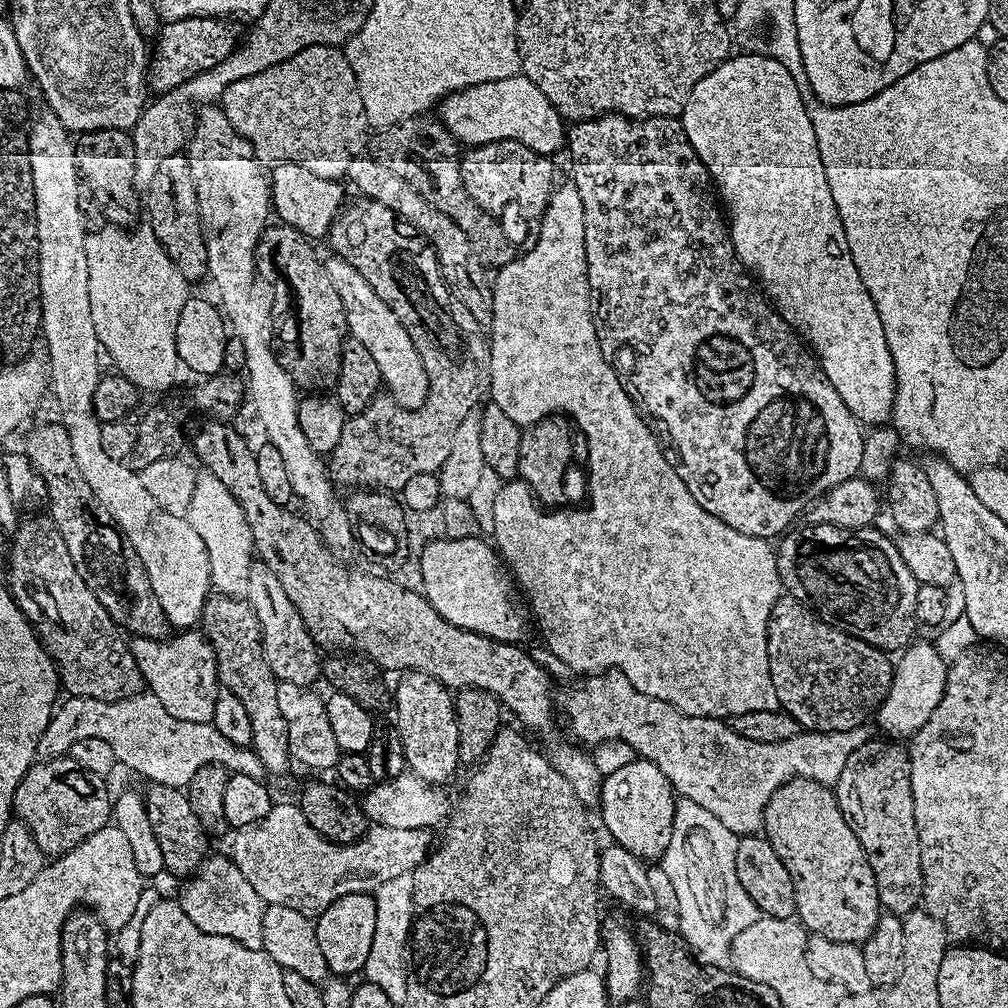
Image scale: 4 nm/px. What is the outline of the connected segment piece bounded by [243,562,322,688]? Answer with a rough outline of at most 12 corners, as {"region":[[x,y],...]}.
{"region":[[265,564],[243,595],[258,618],[277,681],[322,676],[321,649]]}

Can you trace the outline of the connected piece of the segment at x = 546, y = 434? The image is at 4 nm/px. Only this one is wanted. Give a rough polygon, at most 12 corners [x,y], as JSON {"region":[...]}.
{"region":[[569,417],[520,433],[518,476],[544,506],[564,500],[576,456]]}

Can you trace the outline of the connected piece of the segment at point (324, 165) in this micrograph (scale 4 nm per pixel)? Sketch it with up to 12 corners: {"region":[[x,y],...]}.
{"region":[[330,44],[230,82],[218,104],[257,160],[347,177],[370,139]]}

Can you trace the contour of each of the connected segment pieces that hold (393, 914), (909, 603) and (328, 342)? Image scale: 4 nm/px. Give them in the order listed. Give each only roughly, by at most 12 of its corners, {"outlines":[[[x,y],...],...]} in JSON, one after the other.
{"outlines":[[[412,878],[375,889],[362,972],[396,1006],[406,998]],[[874,527],[781,535],[787,595],[875,648],[918,628],[920,584]],[[269,226],[274,347],[297,389],[335,389],[349,331],[308,237]]]}

